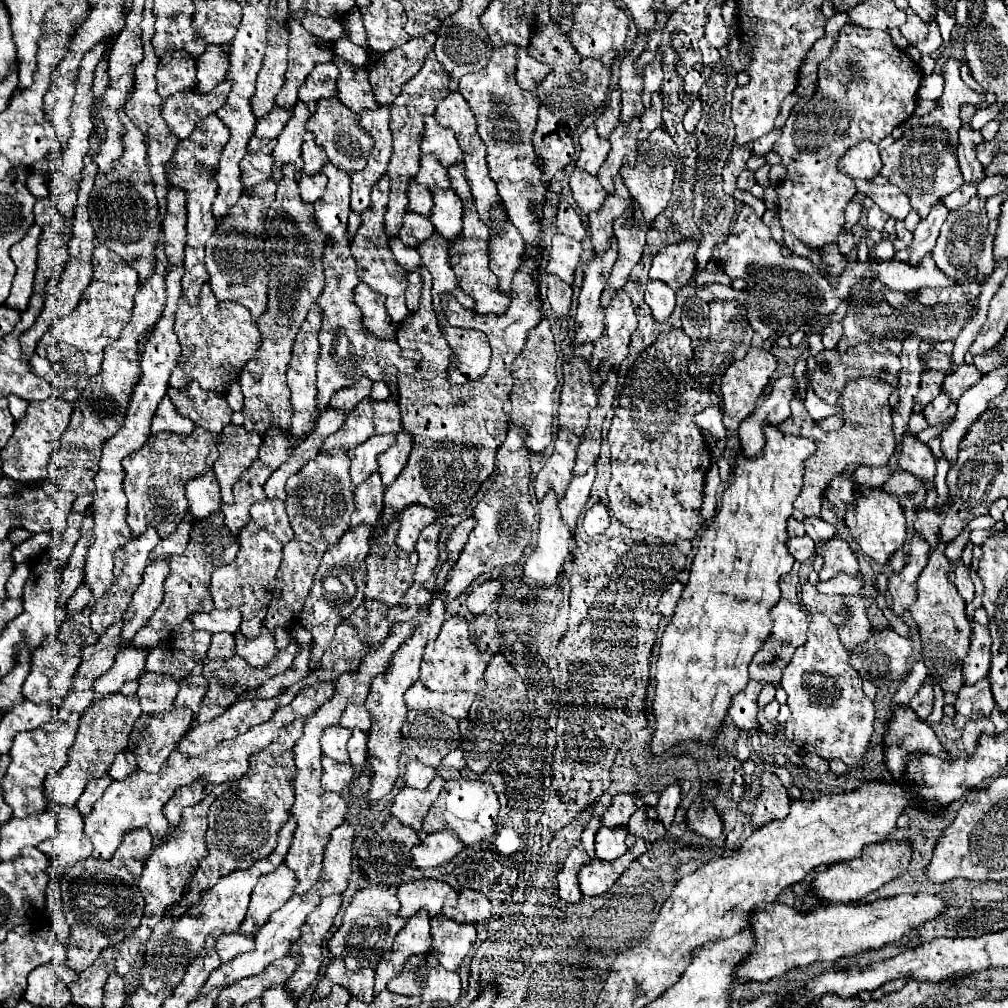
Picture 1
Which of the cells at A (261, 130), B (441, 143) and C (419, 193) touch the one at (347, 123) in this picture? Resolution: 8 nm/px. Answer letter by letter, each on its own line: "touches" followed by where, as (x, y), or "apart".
A: apart
B: apart
C: apart

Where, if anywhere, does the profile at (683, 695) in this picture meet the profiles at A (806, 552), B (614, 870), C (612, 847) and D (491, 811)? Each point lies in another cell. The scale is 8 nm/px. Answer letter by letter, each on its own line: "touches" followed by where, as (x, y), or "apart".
A: touches (789, 549)
B: apart
C: apart
D: apart

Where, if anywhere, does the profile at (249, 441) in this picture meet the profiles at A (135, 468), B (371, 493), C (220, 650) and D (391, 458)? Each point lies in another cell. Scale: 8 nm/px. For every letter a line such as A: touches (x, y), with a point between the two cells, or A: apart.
A: touches (217, 450)
B: apart
C: apart
D: apart

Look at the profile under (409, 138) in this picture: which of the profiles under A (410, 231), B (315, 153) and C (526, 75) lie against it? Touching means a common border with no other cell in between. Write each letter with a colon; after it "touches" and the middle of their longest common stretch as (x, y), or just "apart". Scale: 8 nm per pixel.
A: touches (402, 222)
B: apart
C: apart

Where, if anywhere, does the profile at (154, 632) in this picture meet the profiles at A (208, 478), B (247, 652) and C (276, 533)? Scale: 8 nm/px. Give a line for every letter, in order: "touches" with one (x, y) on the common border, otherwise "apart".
A: touches (207, 515)
B: apart
C: touches (218, 568)

